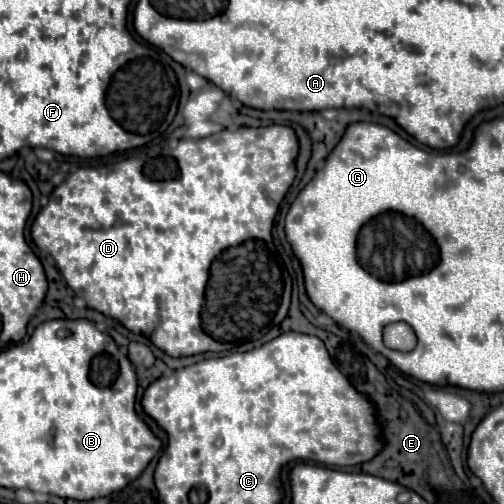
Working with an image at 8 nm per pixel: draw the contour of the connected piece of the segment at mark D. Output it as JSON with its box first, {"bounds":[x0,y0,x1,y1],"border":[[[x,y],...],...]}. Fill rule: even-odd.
{"bounds":[32,125,300,357],"border":[[[288,125],[284,127],[244,127],[238,131],[220,131],[216,135],[210,135],[206,139],[182,139],[174,149],[162,149],[162,151],[152,151],[150,147],[144,151],[136,151],[134,157],[128,157],[118,163],[102,165],[102,167],[88,167],[88,169],[78,169],[72,173],[60,187],[54,189],[50,203],[38,213],[34,225],[32,225],[32,239],[34,243],[48,251],[60,273],[64,275],[68,287],[74,289],[74,293],[82,299],[86,299],[88,307],[120,321],[126,329],[130,331],[142,331],[148,335],[148,339],[160,347],[164,353],[170,357],[184,357],[184,355],[196,355],[196,353],[206,353],[206,351],[230,351],[246,341],[256,341],[262,339],[274,325],[282,323],[286,319],[286,311],[282,311],[282,299],[292,297],[292,285],[294,285],[294,275],[290,275],[296,267],[300,267],[298,261],[290,261],[290,269],[282,269],[276,265],[274,259],[274,241],[272,241],[272,225],[274,217],[278,213],[278,207],[290,189],[294,177],[296,177],[296,157],[298,157],[298,137],[296,131]],[[222,257],[224,269],[222,271],[236,271],[238,273],[238,289],[232,289],[230,283],[228,287],[224,285],[224,305],[216,307],[220,315],[212,315],[212,321],[208,323],[202,315],[204,303],[206,303],[206,283],[208,283],[208,273],[210,265],[216,263],[216,259]]]}

